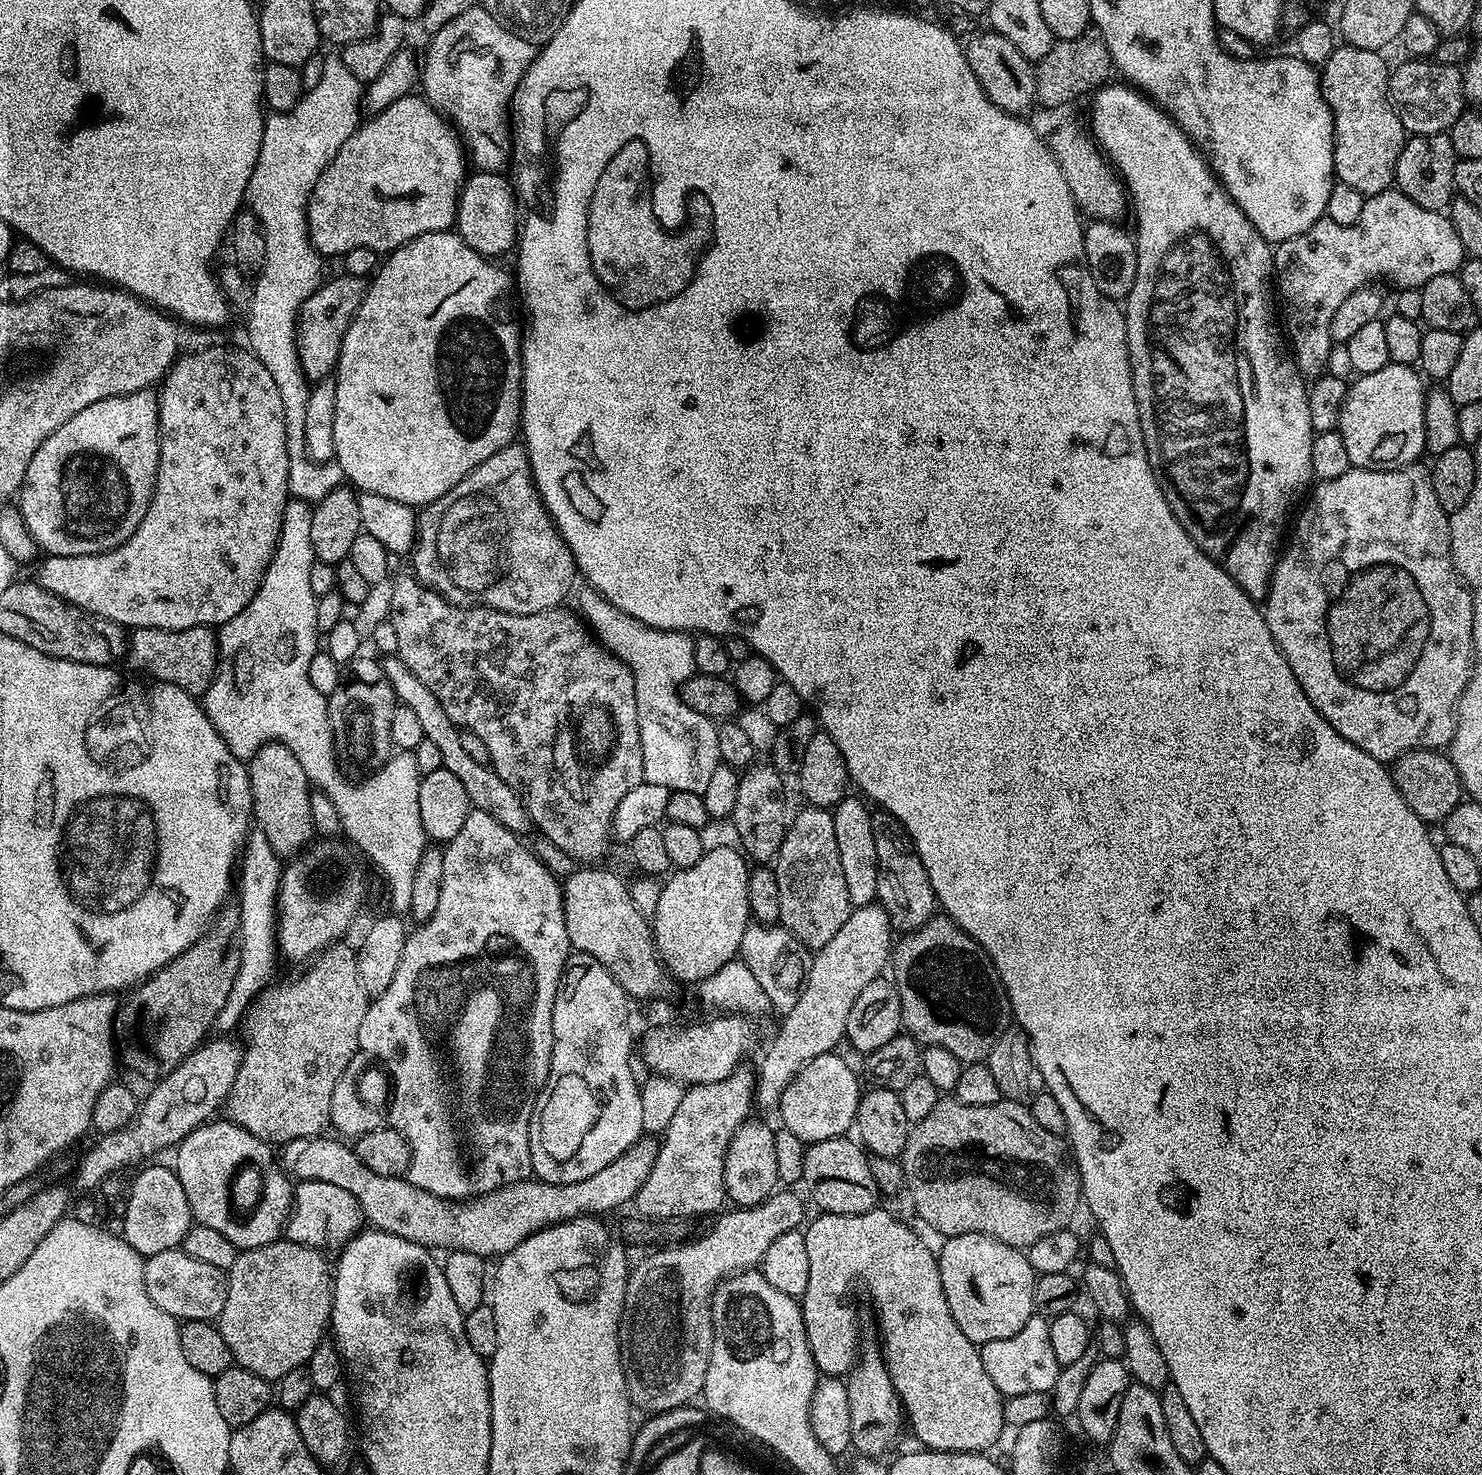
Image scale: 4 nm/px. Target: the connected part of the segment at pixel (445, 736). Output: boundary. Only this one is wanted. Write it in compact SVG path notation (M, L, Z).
M385 655L382 663L384 673L394 690L397 701L410 706L410 710L414 710L426 739L434 742L434 746L438 746L438 750L441 751L443 768L450 770L450 774L454 774L465 787L469 805L478 810L486 810L491 816L498 818L502 826L506 826L512 832L524 834L524 831L530 828L530 821L528 812L522 806L518 794L514 794L514 790L510 790L510 786L506 786L506 782L502 782L502 778L498 778L498 774L492 771L488 764L479 764L474 762L474 758L470 758L470 753L462 747L461 729L456 727L456 724L446 714L446 710L442 710L442 702L434 698L434 690L430 690L430 686L426 686L422 678L415 676L406 666L406 662L400 660L399 655Z

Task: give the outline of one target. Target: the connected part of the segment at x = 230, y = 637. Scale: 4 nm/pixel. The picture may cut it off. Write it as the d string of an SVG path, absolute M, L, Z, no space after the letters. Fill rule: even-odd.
M289 499L276 553L272 556L263 582L247 606L219 629L219 663L212 684L202 696L204 713L211 718L221 738L240 760L251 760L263 744L279 742L289 748L298 762L302 762L302 770L306 770L309 781L319 791L326 793L334 806L338 806L343 835L369 861L372 859L377 870L384 875L388 904L392 907L389 909L393 913L404 914L410 906L410 898L414 898L414 874L422 862L426 847L422 814L418 814L418 786L422 774L415 755L408 750L397 751L377 772L365 775L361 784L351 784L338 763L336 745L332 742L332 727L328 721L328 697L318 694L318 690L310 686L310 658L314 658L318 650L316 636L320 632L316 609L318 597L310 586L310 570L318 563L310 542L312 509L309 501Z

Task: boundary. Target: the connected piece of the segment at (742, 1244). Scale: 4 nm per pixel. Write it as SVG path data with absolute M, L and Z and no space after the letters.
M777 1190L764 1203L756 1204L753 1208L737 1207L732 1210L736 1212L725 1211L713 1219L717 1220L712 1228L706 1229L693 1244L680 1242L668 1246L672 1248L664 1248L646 1257L637 1268L635 1265L629 1271L620 1319L620 1357L624 1363L628 1399L639 1411L641 1408L644 1414L655 1414L682 1408L691 1405L695 1401L692 1399L695 1396L697 1399L703 1393L712 1349L711 1299L714 1286L731 1277L733 1272L755 1269L774 1238L799 1229L805 1223L804 1204L792 1192L795 1191Z

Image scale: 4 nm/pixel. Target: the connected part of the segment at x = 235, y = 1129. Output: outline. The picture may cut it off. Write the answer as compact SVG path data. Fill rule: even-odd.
M216 1118L207 1124L199 1124L174 1149L174 1171L178 1182L182 1182L182 1190L186 1190L186 1202L190 1202L193 1221L202 1226L210 1226L210 1230L218 1230L218 1234L223 1234L230 1238L230 1242L234 1242L237 1250L266 1246L281 1239L288 1226L294 1195L293 1181L283 1171L272 1172L265 1178L264 1185L260 1188L260 1201L245 1220L235 1220L232 1217L232 1200L228 1197L236 1171L243 1164L262 1163L271 1152L274 1152L273 1145L254 1138L250 1130L227 1118Z

